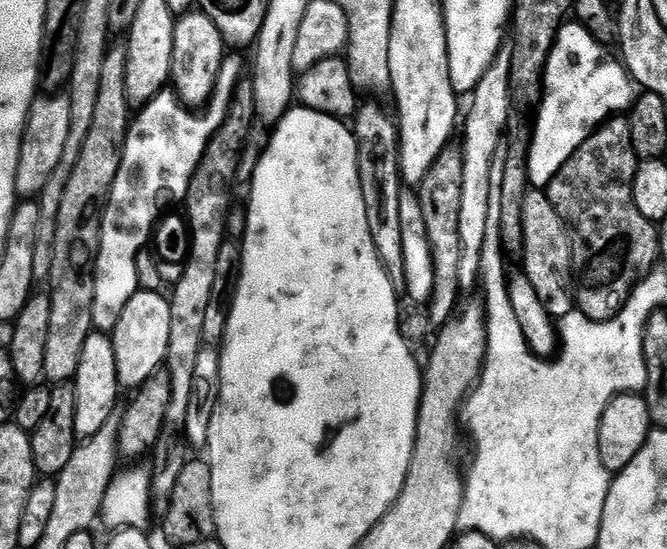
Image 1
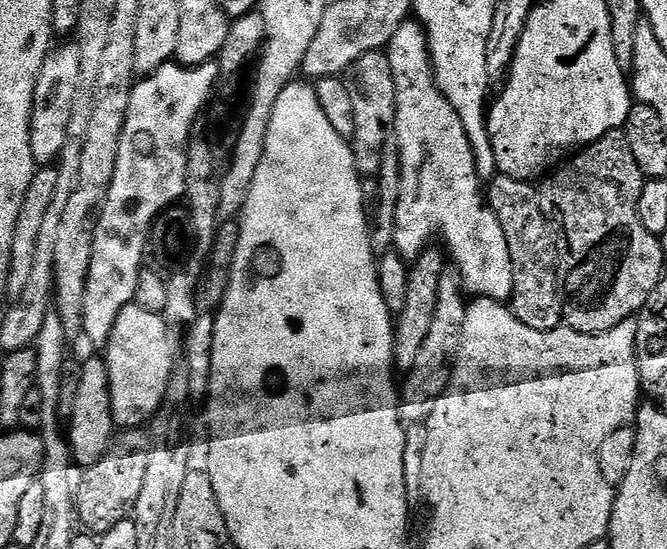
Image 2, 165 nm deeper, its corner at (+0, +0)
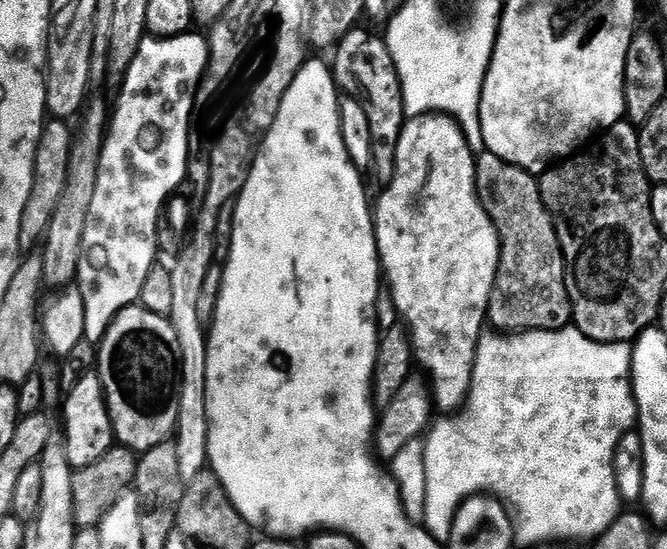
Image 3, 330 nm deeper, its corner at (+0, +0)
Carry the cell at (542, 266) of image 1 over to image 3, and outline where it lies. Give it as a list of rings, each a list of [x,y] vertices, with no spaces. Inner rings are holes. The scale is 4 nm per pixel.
[[[485,151],[476,156],[476,196],[480,199],[480,205],[486,210],[486,214],[491,218],[493,226],[496,228],[496,234],[500,239],[500,265],[496,270],[496,277],[492,286],[492,293],[488,295],[488,306],[486,309],[486,320],[493,324],[493,329],[499,330],[504,334],[514,332],[553,332],[559,328],[569,327],[572,318],[572,307],[566,294],[566,282],[564,281],[564,255],[560,249],[560,243],[556,237],[556,228],[552,224],[550,214],[540,198],[540,186],[537,177],[531,171],[519,168],[513,164],[508,164],[502,158],[495,154]]]

